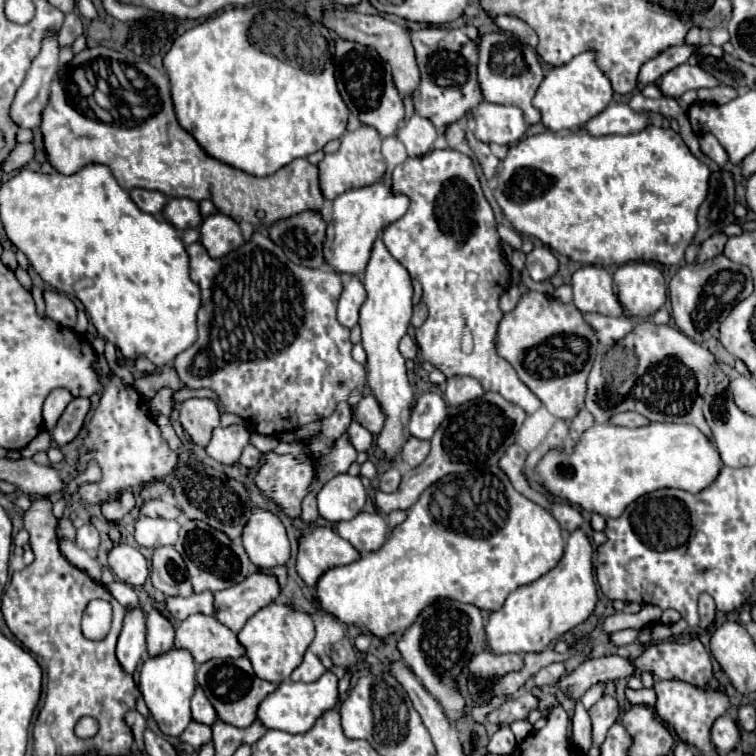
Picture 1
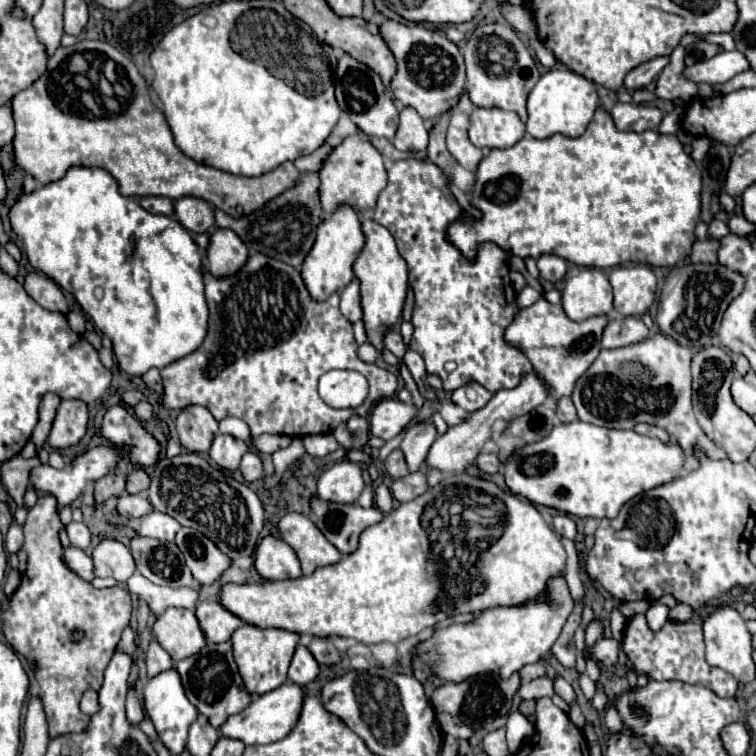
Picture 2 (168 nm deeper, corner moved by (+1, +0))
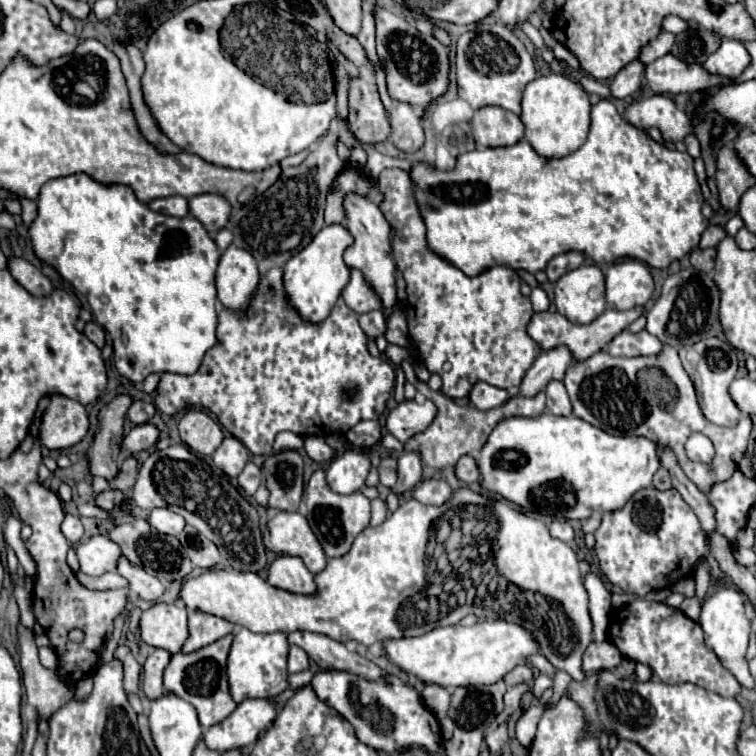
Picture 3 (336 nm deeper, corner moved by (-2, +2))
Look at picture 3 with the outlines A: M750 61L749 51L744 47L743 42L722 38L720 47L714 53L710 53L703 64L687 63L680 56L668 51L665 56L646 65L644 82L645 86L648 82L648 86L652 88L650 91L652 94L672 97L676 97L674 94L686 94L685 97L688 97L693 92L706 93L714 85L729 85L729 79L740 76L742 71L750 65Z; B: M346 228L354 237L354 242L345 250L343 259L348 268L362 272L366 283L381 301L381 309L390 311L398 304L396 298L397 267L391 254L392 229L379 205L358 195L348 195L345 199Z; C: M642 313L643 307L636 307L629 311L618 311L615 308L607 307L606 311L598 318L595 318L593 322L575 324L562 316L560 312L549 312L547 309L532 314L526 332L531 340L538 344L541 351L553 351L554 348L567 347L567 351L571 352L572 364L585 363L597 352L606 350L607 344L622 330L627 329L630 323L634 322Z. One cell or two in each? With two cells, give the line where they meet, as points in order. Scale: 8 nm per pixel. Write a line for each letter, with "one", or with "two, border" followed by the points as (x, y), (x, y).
A: two, border (701, 64), (711, 74), (729, 78)
B: one
C: one

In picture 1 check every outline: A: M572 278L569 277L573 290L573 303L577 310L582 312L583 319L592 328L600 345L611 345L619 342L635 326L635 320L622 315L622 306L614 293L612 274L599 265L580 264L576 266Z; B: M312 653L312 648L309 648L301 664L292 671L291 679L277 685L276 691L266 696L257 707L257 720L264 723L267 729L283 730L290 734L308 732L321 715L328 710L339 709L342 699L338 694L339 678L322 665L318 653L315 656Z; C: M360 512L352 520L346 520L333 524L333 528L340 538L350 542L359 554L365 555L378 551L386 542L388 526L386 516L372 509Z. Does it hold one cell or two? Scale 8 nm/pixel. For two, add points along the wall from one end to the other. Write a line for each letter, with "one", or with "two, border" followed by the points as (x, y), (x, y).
A: two, border (583, 313), (596, 312), (603, 315), (622, 316)
B: two, border (327, 670), (314, 681), (290, 680)
C: one

